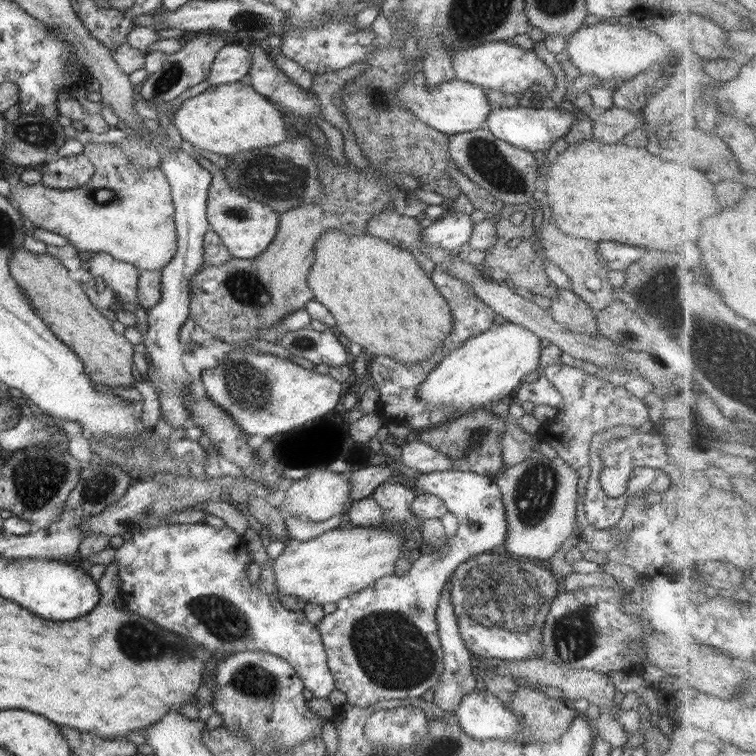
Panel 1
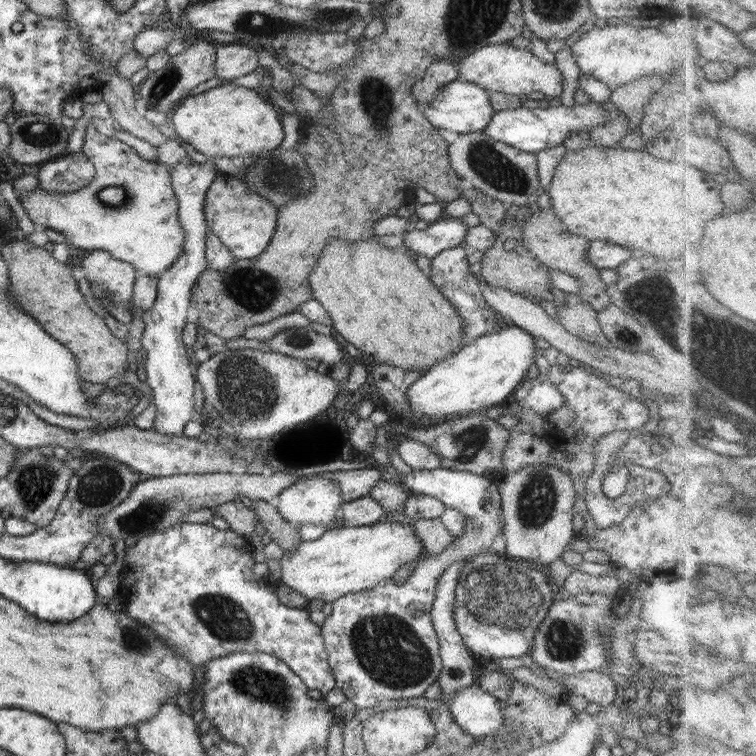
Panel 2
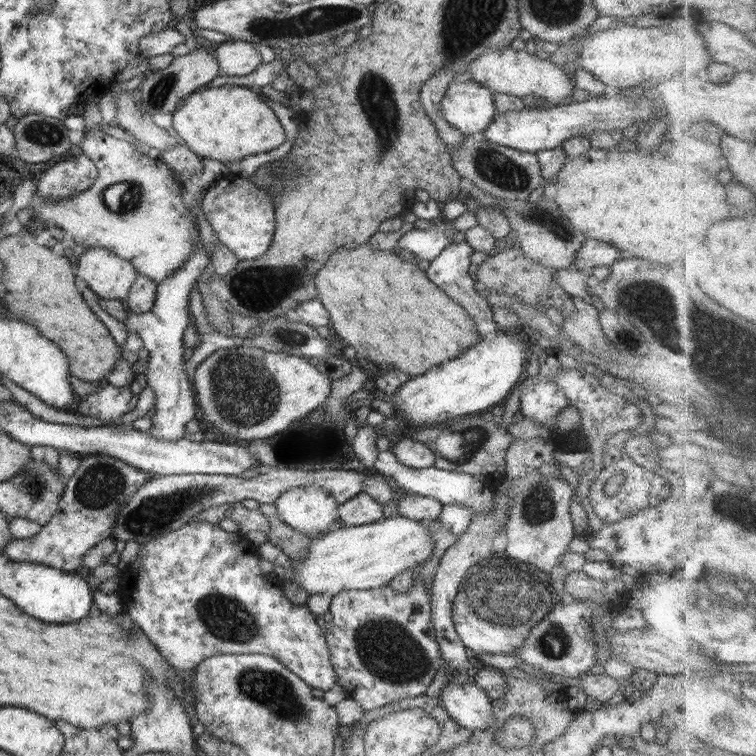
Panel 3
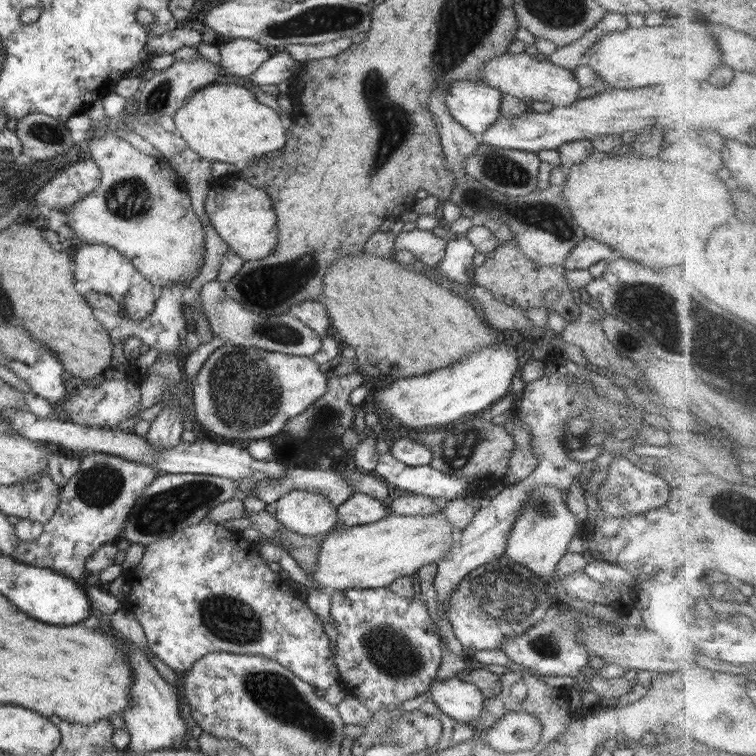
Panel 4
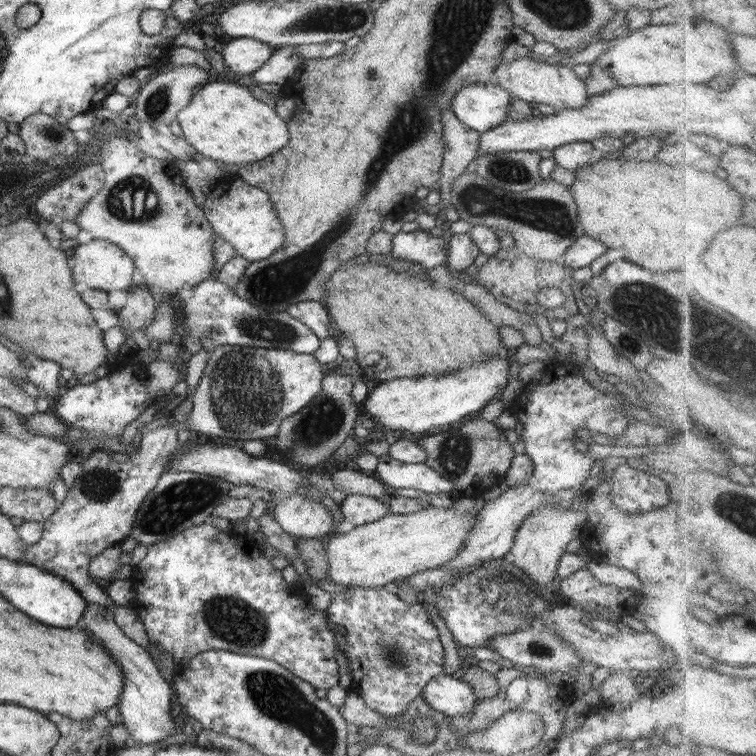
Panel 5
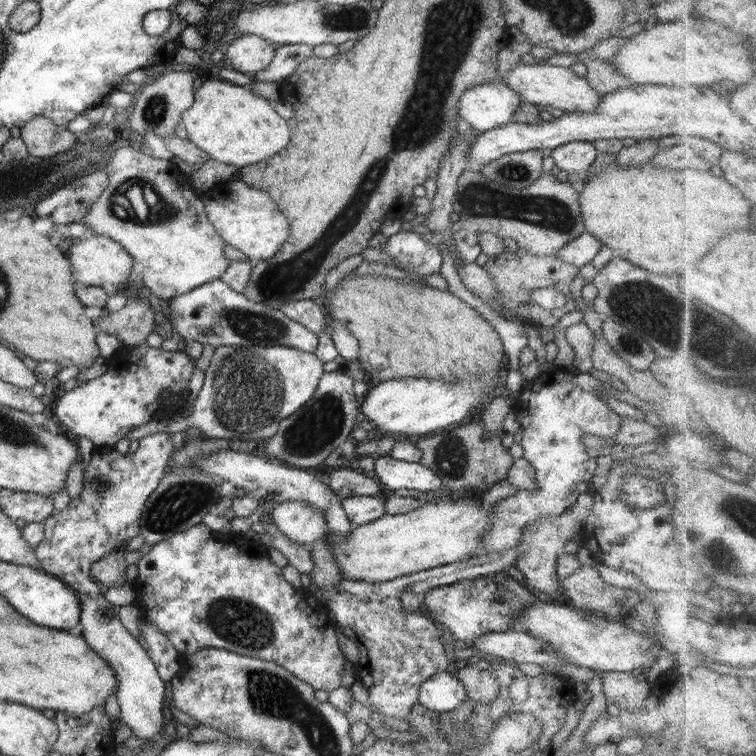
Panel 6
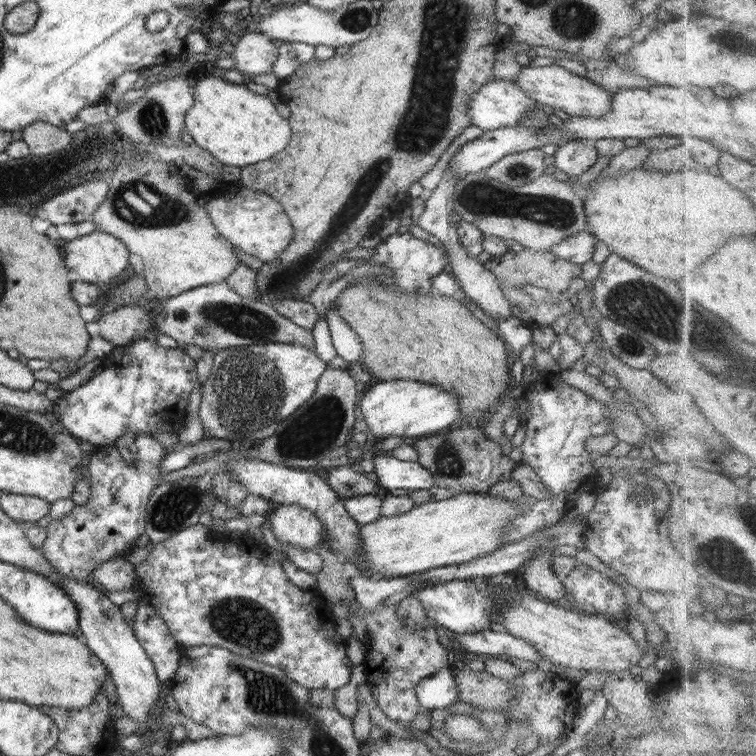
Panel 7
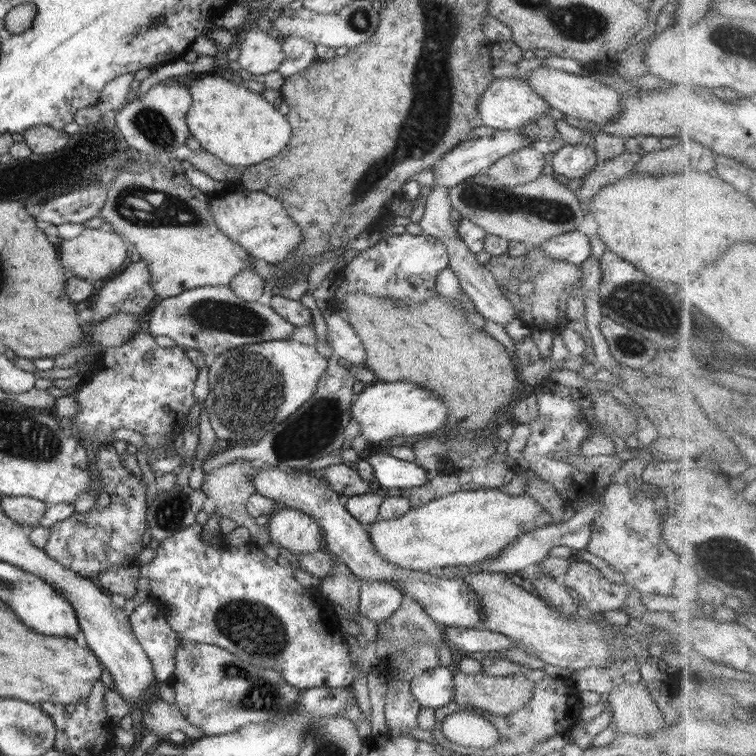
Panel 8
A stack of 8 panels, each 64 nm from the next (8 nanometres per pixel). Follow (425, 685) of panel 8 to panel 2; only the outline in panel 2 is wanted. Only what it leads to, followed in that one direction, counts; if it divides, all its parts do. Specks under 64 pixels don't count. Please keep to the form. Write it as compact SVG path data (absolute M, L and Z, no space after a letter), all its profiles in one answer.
M475 683L468 688L456 690L458 694L452 698L449 710L458 726L475 739L482 739L482 736L492 736L503 730L505 715L500 707L500 701L494 695L486 692L479 684Z

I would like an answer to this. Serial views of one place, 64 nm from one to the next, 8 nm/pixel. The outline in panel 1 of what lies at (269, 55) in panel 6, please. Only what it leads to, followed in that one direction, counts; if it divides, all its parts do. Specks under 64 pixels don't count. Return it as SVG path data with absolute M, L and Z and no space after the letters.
M238 44L222 46L216 54L206 81L212 86L240 82L252 67L249 48Z

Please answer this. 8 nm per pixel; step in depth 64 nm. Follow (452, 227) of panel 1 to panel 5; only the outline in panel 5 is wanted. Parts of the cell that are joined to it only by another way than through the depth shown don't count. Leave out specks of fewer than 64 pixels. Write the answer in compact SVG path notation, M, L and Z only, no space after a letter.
M425 231L397 232L392 240L392 257L400 257L406 262L416 262L423 269L430 269L447 263L447 245L443 238L438 235L426 234Z

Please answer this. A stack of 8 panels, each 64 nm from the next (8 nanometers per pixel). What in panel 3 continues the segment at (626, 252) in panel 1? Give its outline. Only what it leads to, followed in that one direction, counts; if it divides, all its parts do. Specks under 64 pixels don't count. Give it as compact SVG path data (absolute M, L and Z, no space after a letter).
M586 239L573 263L576 270L593 270L595 267L612 267L626 255L614 246L594 239Z

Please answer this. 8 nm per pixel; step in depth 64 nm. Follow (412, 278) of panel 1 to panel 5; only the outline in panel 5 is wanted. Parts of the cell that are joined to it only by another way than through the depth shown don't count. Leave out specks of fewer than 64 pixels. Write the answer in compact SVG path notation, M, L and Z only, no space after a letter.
M351 260L346 261L331 273L329 279L330 288L328 288L322 303L331 316L334 332L339 332L343 336L346 336L346 338L352 340L352 344L356 346L357 350L357 358L355 361L360 365L364 374L368 374L368 376L372 376L372 378L378 378L380 382L404 377L421 377L422 375L448 375L448 373L454 373L454 371L464 369L464 367L468 367L472 365L472 363L478 363L478 361L496 357L496 355L504 352L500 333L495 324L487 320L481 314L481 311L477 307L475 308L466 298L454 293L450 289L443 290L436 287L430 283L430 281L426 280L426 277L421 275L418 277L401 275L398 271L394 271L394 269L390 268L390 266L384 266L384 264L380 264L380 262L374 262L374 260L368 260L368 262L364 262L364 264L354 264Z

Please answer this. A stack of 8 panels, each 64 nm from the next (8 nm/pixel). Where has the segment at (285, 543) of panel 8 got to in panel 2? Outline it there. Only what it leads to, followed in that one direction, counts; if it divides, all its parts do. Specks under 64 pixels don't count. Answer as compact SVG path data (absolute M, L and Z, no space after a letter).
M324 475L292 483L280 492L279 498L277 509L280 516L296 528L307 523L328 526L345 504L338 484Z

